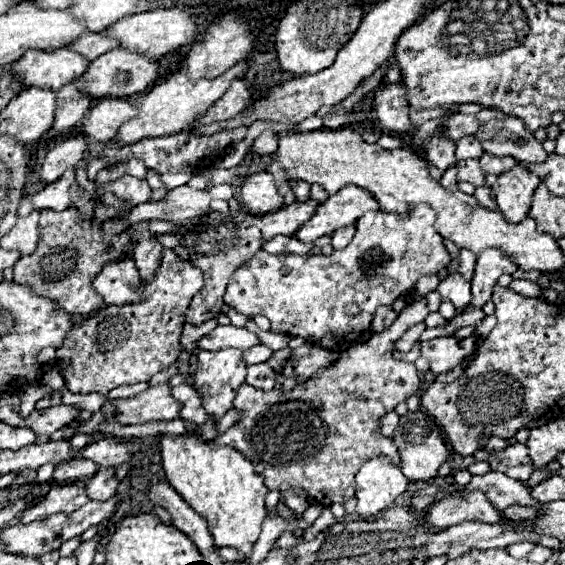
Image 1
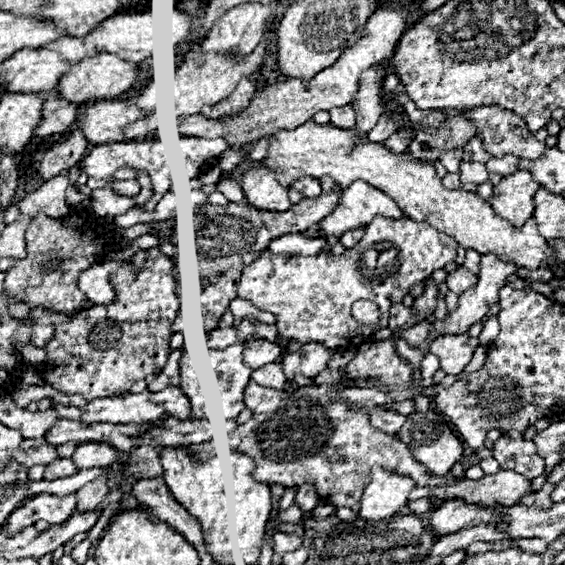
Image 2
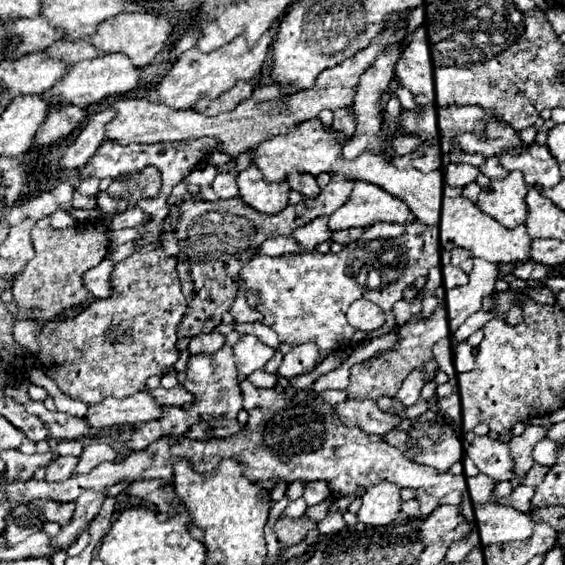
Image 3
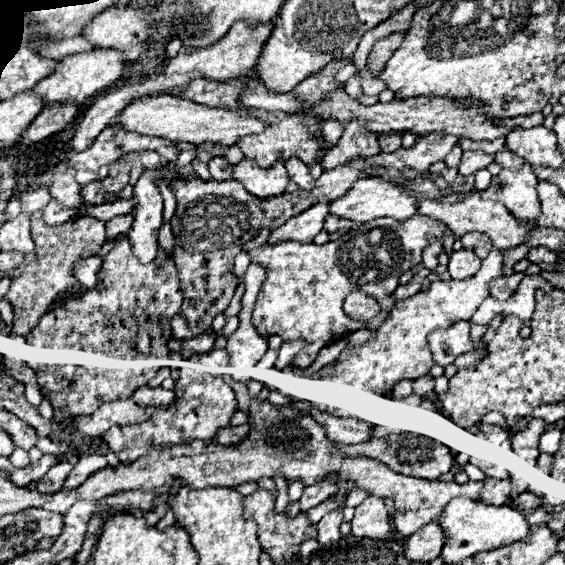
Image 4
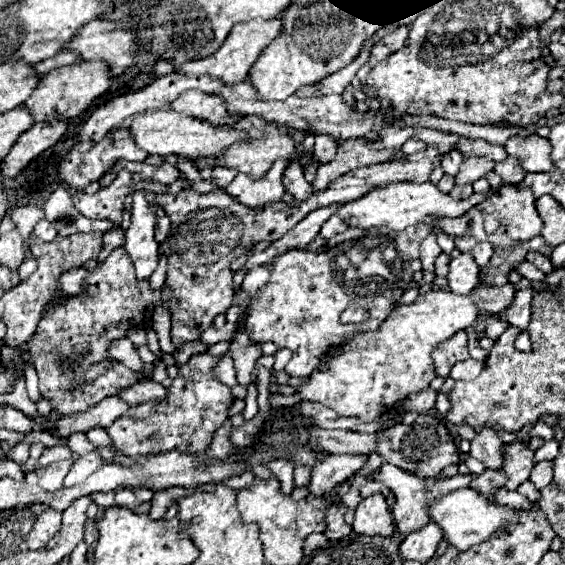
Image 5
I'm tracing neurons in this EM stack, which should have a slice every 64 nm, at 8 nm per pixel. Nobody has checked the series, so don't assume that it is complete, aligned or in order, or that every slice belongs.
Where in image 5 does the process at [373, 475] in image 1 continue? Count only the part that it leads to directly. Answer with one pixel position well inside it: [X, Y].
[373, 517]

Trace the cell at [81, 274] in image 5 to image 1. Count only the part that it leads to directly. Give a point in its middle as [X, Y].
[120, 283]

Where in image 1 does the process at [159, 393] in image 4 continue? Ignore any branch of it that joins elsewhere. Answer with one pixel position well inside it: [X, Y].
[195, 412]

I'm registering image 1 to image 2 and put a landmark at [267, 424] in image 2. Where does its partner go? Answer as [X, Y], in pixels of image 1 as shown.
[260, 425]

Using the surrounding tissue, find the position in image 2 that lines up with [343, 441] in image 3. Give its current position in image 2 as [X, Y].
[344, 441]

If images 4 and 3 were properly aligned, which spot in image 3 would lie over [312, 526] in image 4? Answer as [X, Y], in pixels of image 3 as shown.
[319, 518]

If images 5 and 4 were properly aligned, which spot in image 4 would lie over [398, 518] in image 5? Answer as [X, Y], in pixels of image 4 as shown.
[396, 526]

